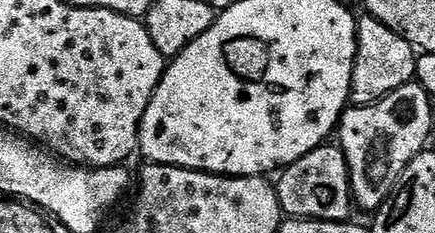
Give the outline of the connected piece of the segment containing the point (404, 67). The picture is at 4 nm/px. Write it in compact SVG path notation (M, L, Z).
M362 16L357 19L357 24L356 60L352 68L350 102L354 106L371 106L373 102L381 102L392 92L396 92L401 86L415 81L418 54L411 42L392 32L388 24L380 24L380 20Z

